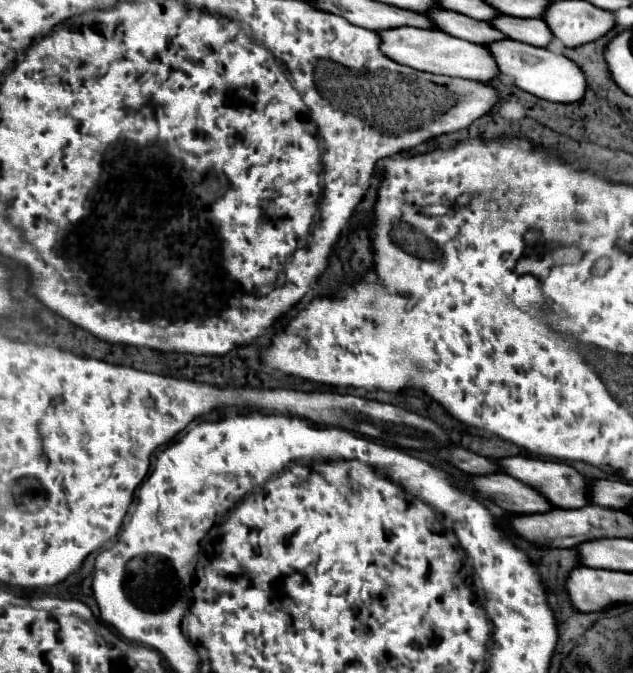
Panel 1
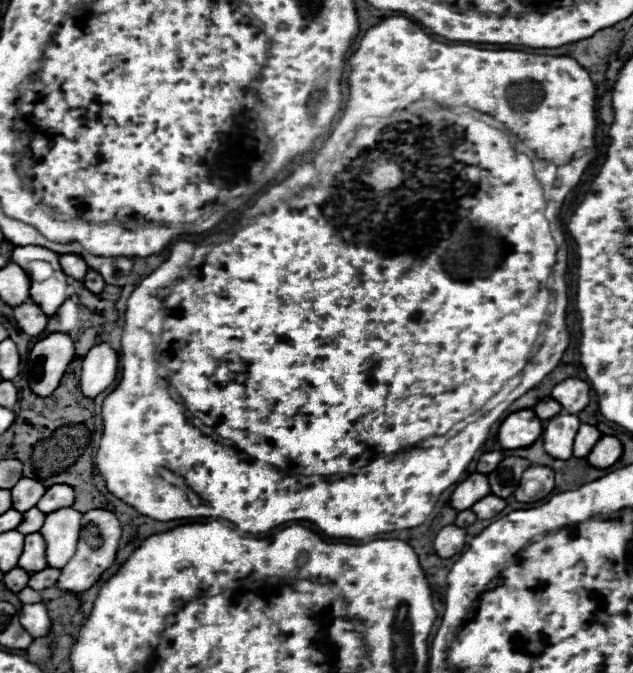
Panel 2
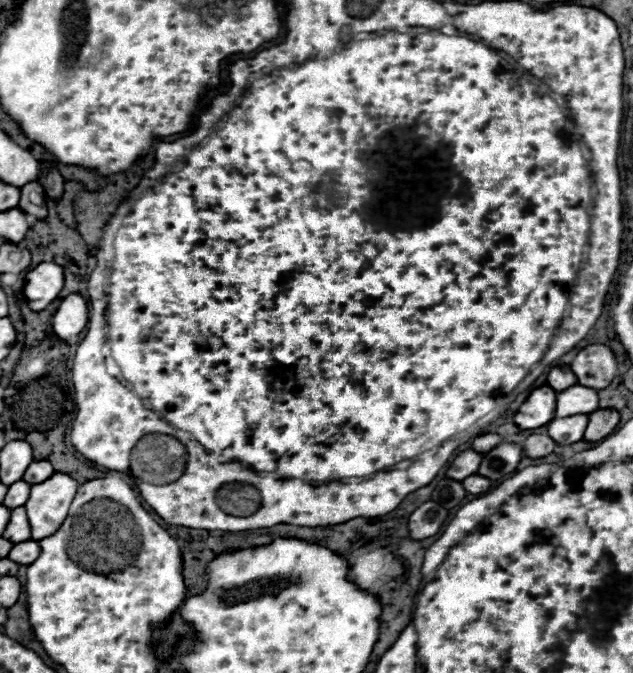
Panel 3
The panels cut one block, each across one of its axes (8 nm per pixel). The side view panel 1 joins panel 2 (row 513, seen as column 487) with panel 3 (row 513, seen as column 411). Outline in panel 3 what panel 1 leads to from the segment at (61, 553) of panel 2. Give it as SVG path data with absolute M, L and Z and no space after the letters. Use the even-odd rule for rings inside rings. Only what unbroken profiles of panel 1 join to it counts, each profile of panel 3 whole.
M54 472L48 480L32 484L28 504L24 504L32 528L32 540L42 540L60 528L76 490L78 482L62 472Z

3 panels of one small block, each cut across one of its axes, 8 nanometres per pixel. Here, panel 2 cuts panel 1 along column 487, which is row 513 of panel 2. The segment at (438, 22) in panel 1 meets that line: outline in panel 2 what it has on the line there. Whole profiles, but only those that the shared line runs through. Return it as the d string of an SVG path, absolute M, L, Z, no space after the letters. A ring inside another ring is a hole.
M30 508L28 512L24 512L24 520L20 522L18 530L26 534L32 534L32 532L38 532L44 524L44 512L40 512L38 508Z

